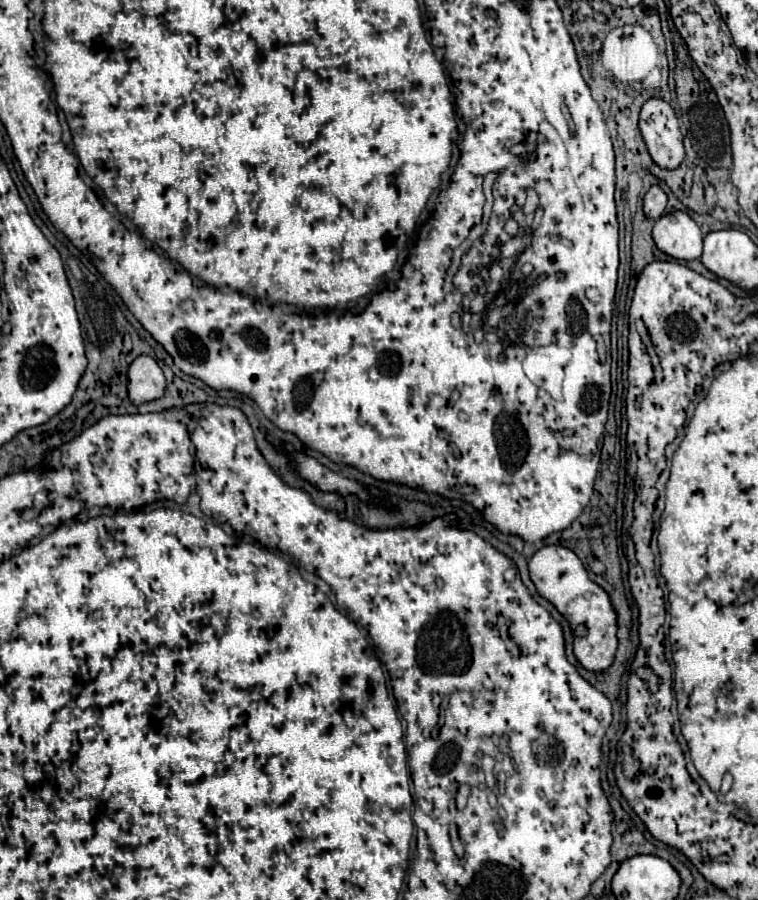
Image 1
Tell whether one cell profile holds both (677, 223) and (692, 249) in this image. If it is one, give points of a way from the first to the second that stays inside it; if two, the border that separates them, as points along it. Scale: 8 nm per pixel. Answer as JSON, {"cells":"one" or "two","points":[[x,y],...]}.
{"cells":"one","points":[[680,239]]}

